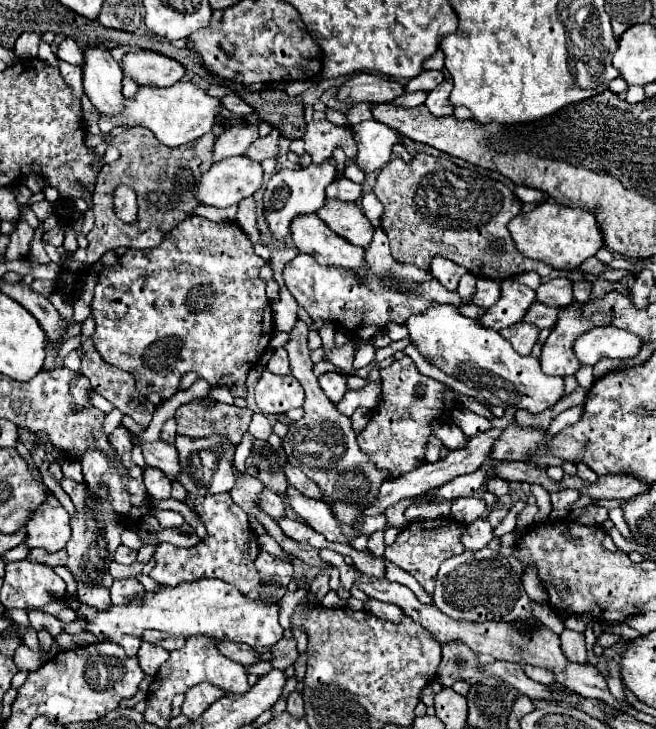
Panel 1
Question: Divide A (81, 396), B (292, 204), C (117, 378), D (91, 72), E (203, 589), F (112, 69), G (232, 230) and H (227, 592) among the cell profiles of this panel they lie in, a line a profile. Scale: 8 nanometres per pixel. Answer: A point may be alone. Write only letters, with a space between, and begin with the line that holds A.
A
B
C
D F
E H
G

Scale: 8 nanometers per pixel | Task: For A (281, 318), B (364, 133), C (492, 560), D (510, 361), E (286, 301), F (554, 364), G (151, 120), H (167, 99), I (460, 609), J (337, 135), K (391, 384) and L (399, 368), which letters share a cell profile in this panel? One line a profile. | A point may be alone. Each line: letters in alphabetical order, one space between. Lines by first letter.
A E
B
C I
D
F
G H
J
K L

